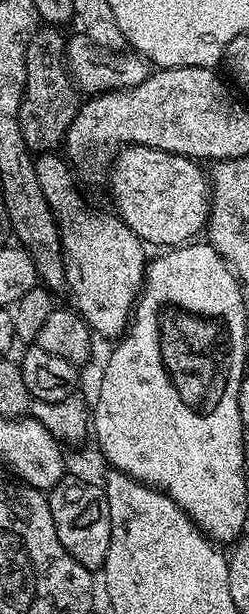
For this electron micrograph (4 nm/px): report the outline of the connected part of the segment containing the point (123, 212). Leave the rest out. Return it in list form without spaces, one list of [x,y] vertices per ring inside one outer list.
[[[126,145],[117,150],[108,166],[109,193],[113,196],[112,208],[121,222],[146,246],[176,247],[194,240],[197,232],[204,230],[209,223],[209,199],[211,186],[206,170],[200,169],[198,162],[192,157],[184,157],[178,153],[159,151],[146,145]]]

